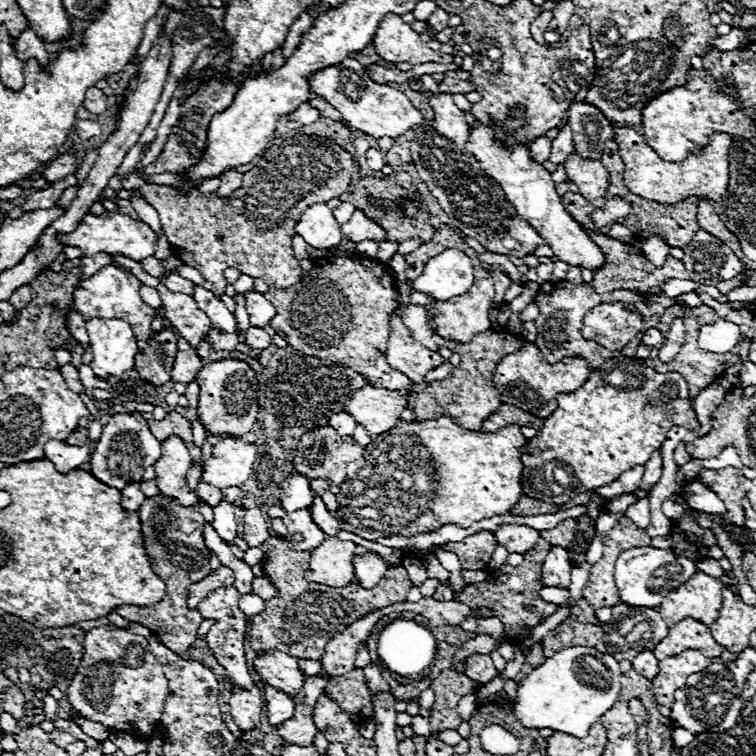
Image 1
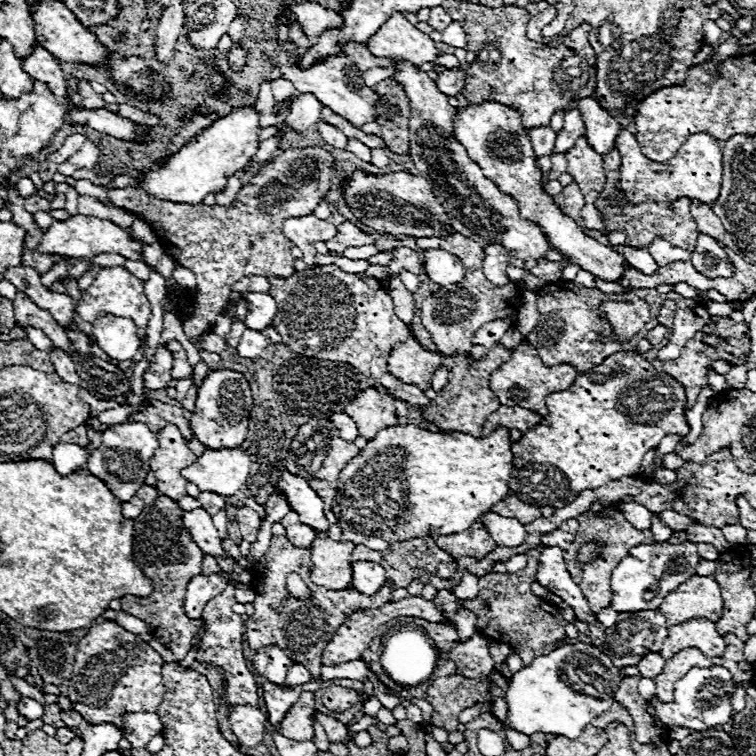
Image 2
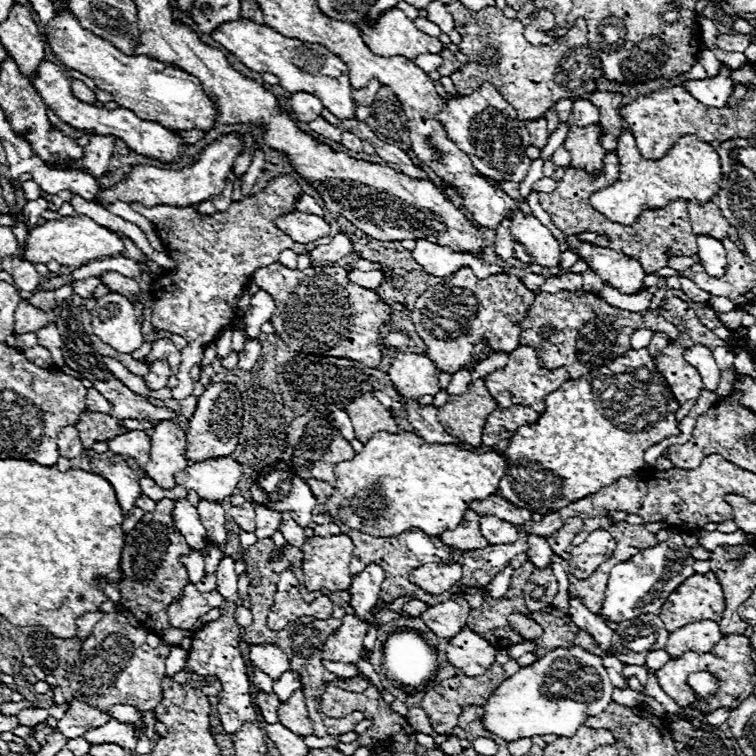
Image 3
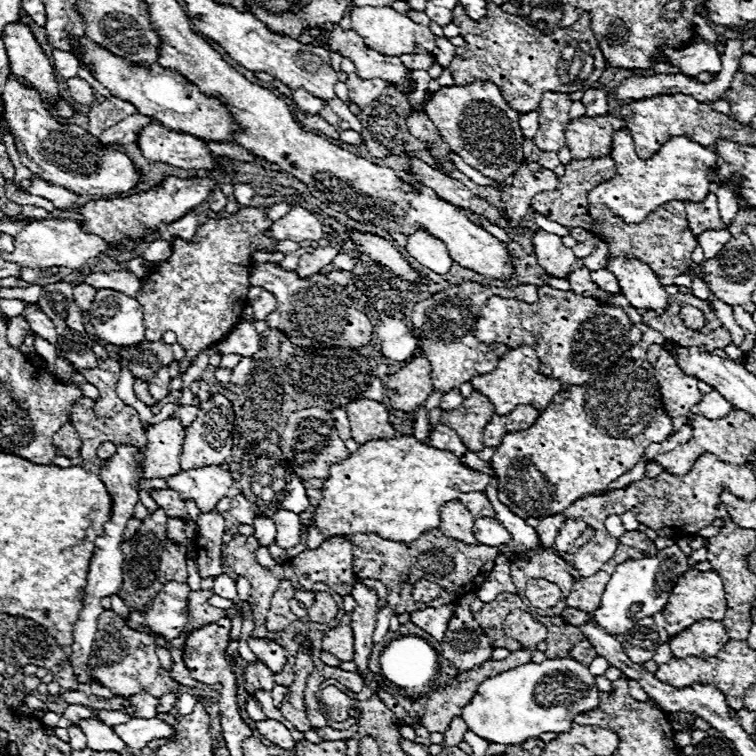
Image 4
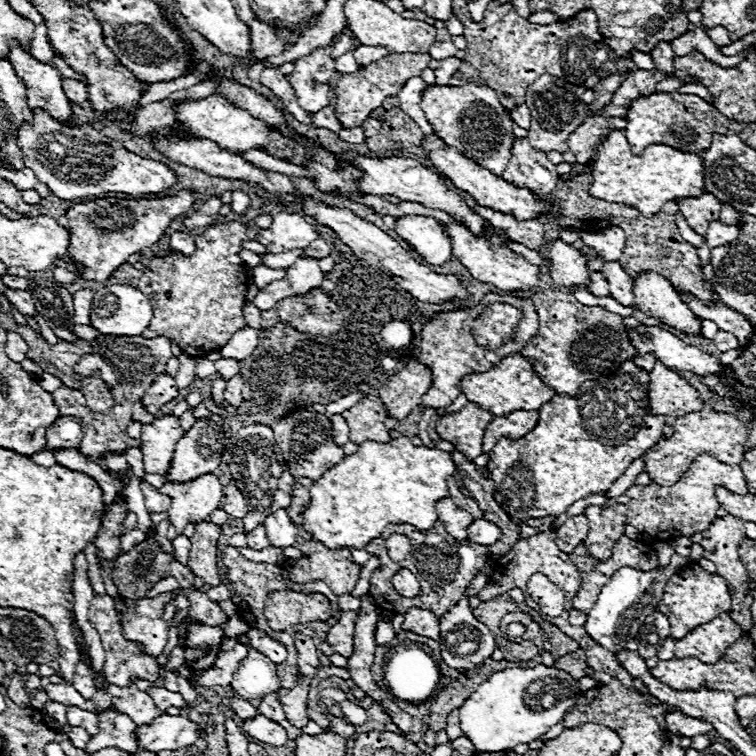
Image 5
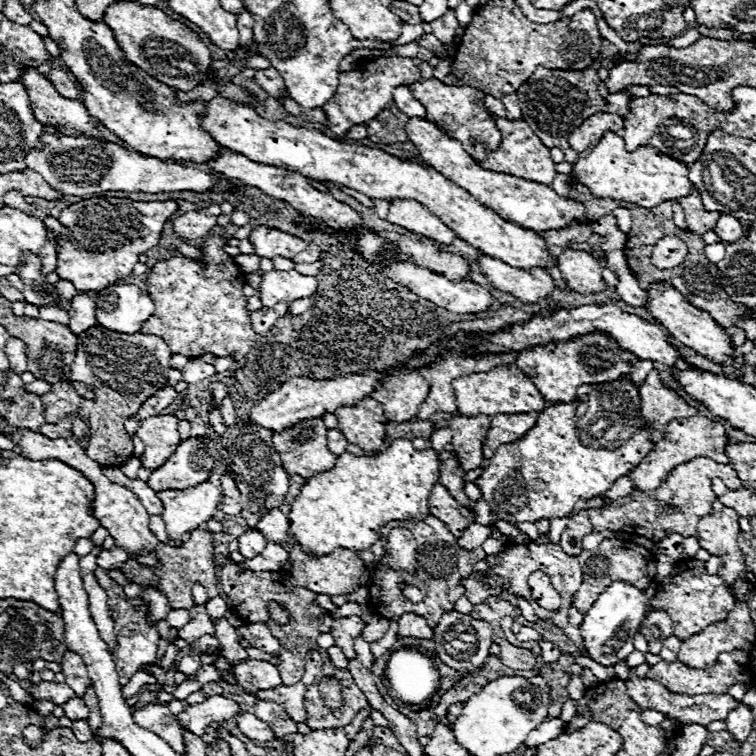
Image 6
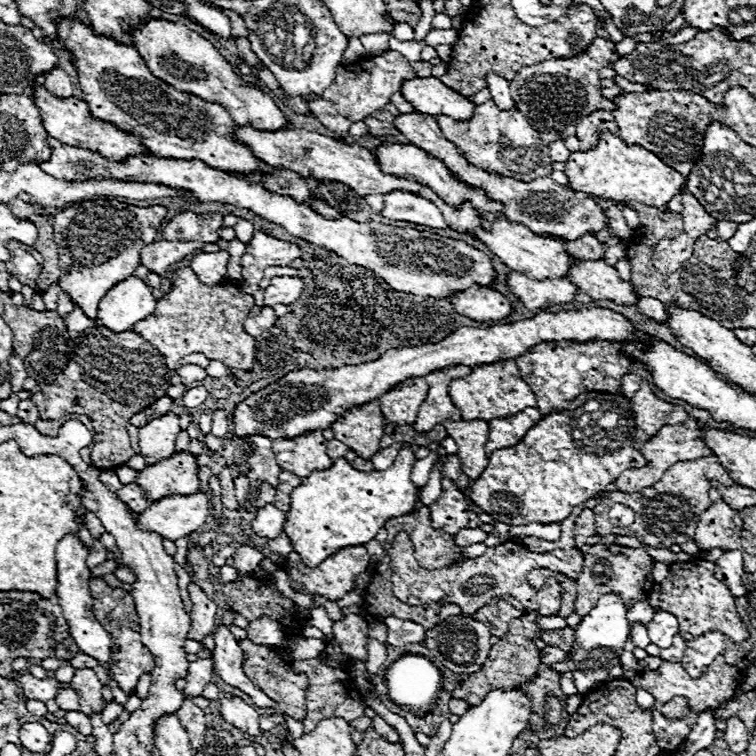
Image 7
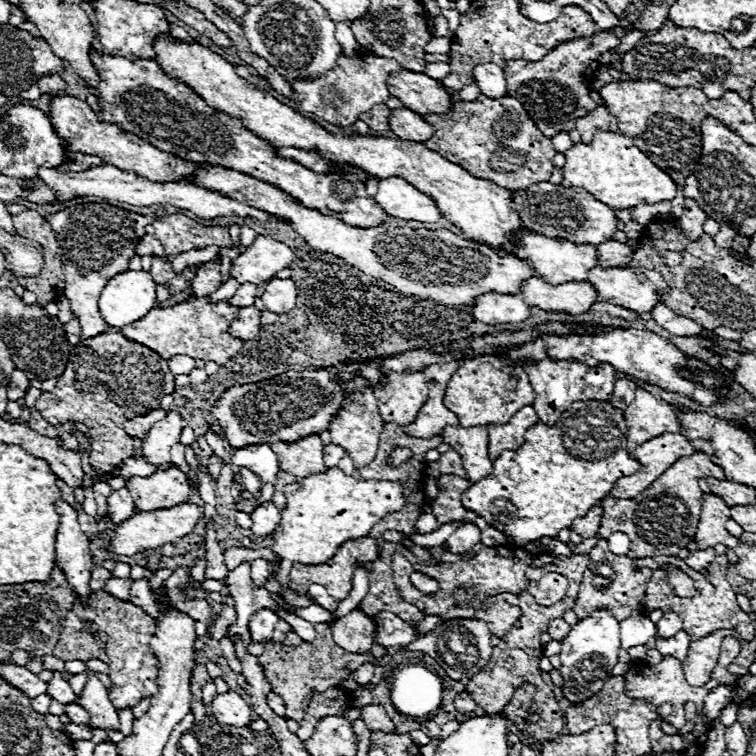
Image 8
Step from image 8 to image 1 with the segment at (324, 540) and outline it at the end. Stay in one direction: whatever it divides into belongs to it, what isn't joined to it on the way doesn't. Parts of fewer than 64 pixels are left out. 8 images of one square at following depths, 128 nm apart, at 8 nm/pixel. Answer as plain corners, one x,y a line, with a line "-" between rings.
450,416
404,422
374,438
362,458
348,464
346,482
338,494
338,516
354,528
372,528
384,536
416,536
442,528
444,524
456,524
468,528
478,520
502,516
514,508
524,494
522,488
522,460
520,448
526,446
526,436
520,426
510,424
492,434
472,432
454,424

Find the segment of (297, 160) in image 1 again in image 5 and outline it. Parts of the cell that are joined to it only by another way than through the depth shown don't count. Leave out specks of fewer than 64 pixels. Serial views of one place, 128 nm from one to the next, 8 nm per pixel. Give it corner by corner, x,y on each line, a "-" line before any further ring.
220,222
196,236
196,250
190,256
176,252
150,260
136,284
154,306
154,318
142,336
166,336
190,356
206,356
212,350
220,350
236,330
246,326
242,308
246,302
248,268
238,252
244,240
256,240
258,230
240,222

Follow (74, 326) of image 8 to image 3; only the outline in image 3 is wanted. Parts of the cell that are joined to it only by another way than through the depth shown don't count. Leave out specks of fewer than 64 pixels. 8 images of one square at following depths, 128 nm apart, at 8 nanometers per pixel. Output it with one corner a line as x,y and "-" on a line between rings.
90,276
90,278
84,278
84,280
74,282
74,284
72,284
72,290
74,290
80,298
90,298
92,292
94,292
94,288
98,286
98,282
100,282
98,276

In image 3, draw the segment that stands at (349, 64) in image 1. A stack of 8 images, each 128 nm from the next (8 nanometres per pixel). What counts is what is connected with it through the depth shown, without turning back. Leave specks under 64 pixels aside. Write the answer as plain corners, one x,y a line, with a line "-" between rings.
250,20
226,22
218,30
212,32
212,38
220,42
226,50
236,54
242,64
246,64
254,72
270,72
280,78
280,86
288,92
308,92
322,100
324,108
328,108
334,116
352,120
356,118
356,100
352,96
350,86
350,70
330,50
320,44
308,44
302,40
286,38
268,26
258,26

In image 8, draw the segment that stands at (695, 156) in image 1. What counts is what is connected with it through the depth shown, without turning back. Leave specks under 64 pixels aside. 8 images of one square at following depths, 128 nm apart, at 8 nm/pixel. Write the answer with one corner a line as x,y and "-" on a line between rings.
598,130
594,134
592,144
574,144
566,152
566,164
562,166
562,172
562,186
582,188
616,210
626,210
642,202
654,204
672,200
678,190
674,180
670,180
670,176
660,170
642,150
638,150
630,136
604,130

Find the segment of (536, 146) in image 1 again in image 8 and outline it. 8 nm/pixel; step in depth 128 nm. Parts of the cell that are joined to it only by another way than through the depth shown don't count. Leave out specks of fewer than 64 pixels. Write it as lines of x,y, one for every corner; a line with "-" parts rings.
494,64
476,66
474,76
476,76
476,86
482,90
482,94
490,98
506,96
506,78
500,66
494,66

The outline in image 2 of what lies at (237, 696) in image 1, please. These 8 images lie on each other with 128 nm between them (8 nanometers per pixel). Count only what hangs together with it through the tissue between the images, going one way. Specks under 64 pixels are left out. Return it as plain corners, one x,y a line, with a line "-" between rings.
234,706
230,708
230,728
238,738
240,746
252,748
262,742
266,714
260,708
252,706

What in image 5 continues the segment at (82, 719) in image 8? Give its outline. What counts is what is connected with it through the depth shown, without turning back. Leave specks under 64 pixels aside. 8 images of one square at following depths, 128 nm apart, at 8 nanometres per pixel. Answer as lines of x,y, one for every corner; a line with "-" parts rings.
72,728
70,732
68,732
68,738
72,740
72,744
76,746
76,748
86,748
86,744
88,744
88,740
90,740
90,736
88,736
88,732
86,730
82,730
82,728

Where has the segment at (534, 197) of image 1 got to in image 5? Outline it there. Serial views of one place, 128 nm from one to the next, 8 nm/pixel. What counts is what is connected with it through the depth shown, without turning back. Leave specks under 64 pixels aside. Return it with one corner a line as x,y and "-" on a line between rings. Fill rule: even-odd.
470,82
464,86
430,86
422,94
420,108
424,110
430,126
448,146
458,148
478,166
492,174
502,174
512,154
514,120
510,112
498,102
496,90
486,84
-
642,272
632,284
634,306
652,318
688,334
700,334
700,320
696,314
680,300
674,286
656,272

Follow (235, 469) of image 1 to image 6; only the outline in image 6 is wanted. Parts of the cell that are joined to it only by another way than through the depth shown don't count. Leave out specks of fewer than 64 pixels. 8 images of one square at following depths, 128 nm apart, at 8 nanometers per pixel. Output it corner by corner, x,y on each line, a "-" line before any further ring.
202,482
186,490
162,490
158,498
164,502
162,520
168,536
180,540
184,532
196,530
214,516
222,494
214,484

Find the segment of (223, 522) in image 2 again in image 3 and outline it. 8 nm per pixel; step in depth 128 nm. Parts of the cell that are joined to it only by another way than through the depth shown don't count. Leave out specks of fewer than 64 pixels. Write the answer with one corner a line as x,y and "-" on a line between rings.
209,543
209,545
202,550
202,555
205,560
205,574
211,574
215,572
220,560
224,557
224,552
220,550
216,544

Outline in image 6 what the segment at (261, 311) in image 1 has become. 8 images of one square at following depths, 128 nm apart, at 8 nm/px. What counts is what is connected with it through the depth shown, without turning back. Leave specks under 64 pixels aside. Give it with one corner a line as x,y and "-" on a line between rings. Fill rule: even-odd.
240,254
240,256
234,256
234,262
240,264
240,268
244,272
254,272
254,270
260,270
260,258
256,254
-
295,269
290,272
264,272
260,274
262,284
260,284
260,300
266,308
272,308
274,304
288,300
300,300
300,298
308,298
316,292
318,288
318,280
314,276
304,276

